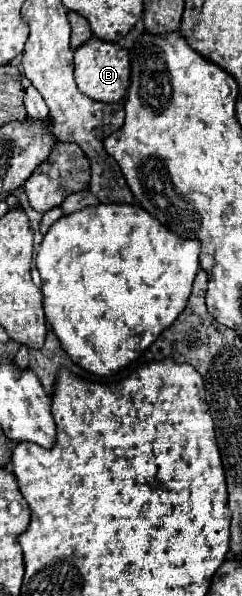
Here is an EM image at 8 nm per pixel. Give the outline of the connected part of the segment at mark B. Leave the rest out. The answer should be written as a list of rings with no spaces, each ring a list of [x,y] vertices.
[[[91,38],[75,50],[75,82],[83,94],[99,102],[119,102],[129,88],[129,54],[115,42]]]

